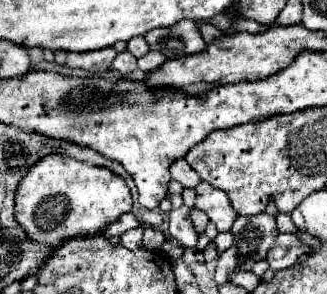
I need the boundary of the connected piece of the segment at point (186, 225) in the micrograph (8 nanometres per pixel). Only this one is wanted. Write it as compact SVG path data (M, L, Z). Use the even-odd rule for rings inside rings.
M181 206L181 208L169 212L169 234L177 242L181 242L185 248L193 248L195 250L199 234L195 232L195 228L191 224L189 208L187 206Z

